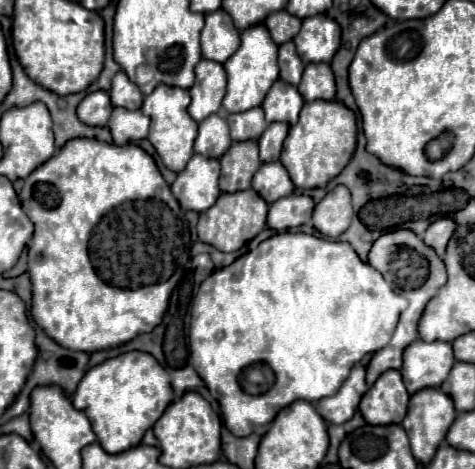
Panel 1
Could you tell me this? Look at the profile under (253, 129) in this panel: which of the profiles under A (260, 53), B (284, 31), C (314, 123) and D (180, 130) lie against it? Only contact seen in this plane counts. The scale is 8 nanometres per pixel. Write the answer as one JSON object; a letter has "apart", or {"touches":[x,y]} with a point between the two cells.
{"A":{"touches":[243,111]},"B":"apart","C":"apart","D":"apart"}

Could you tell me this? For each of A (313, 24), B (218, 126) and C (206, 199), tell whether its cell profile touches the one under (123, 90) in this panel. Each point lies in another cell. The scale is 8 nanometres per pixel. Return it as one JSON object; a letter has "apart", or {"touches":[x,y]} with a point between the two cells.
{"A":"apart","B":"apart","C":"apart"}

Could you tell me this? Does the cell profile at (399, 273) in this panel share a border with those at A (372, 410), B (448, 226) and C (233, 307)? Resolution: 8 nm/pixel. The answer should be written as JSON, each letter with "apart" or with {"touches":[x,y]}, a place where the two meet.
{"A":{"touches":[382,373]},"B":{"touches":[430,246]},"C":{"touches":[393,291]}}

